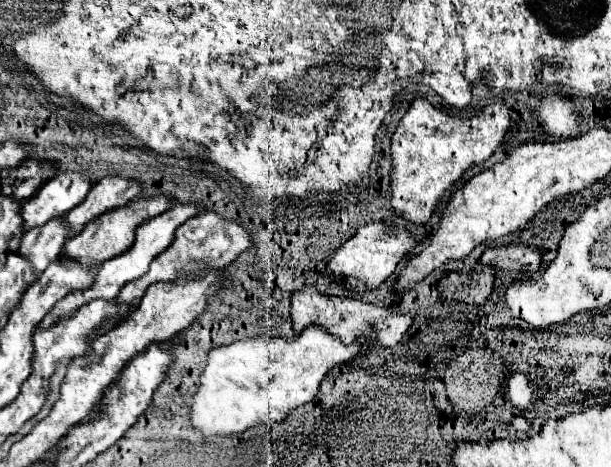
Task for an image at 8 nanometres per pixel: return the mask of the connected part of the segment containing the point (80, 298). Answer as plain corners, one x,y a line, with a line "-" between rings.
176,205
176,207
168,209
168,211
164,211
162,215
158,215
158,217
154,217
154,219
142,223
142,227
138,227
138,231
136,231
136,241
134,241
134,245
130,247
130,251
126,251
126,253
122,253
122,255
118,255
118,257
108,259
106,263
102,263
102,265
98,267
98,273
96,273
96,277
94,277
92,287
88,287
88,289
84,289
84,291
74,291
74,293
66,295
66,299
58,301
58,303
54,305
54,311
50,311
50,315
46,315
46,319
40,323
40,329
50,329
54,323
58,323
58,321
64,319
64,317
74,315
74,311
78,311
78,307
82,307
82,305
86,305
86,303
90,303
90,301
94,301
94,299
114,301
114,299
118,297
120,289
122,289
128,281
134,281
134,279
142,277
142,275
148,271
148,265
152,263
152,259
154,259
156,255
160,255
162,251
166,251
166,247
174,241
174,231
176,231
186,219
190,219
190,217
194,217
194,215
198,215
198,207
194,207
194,205

